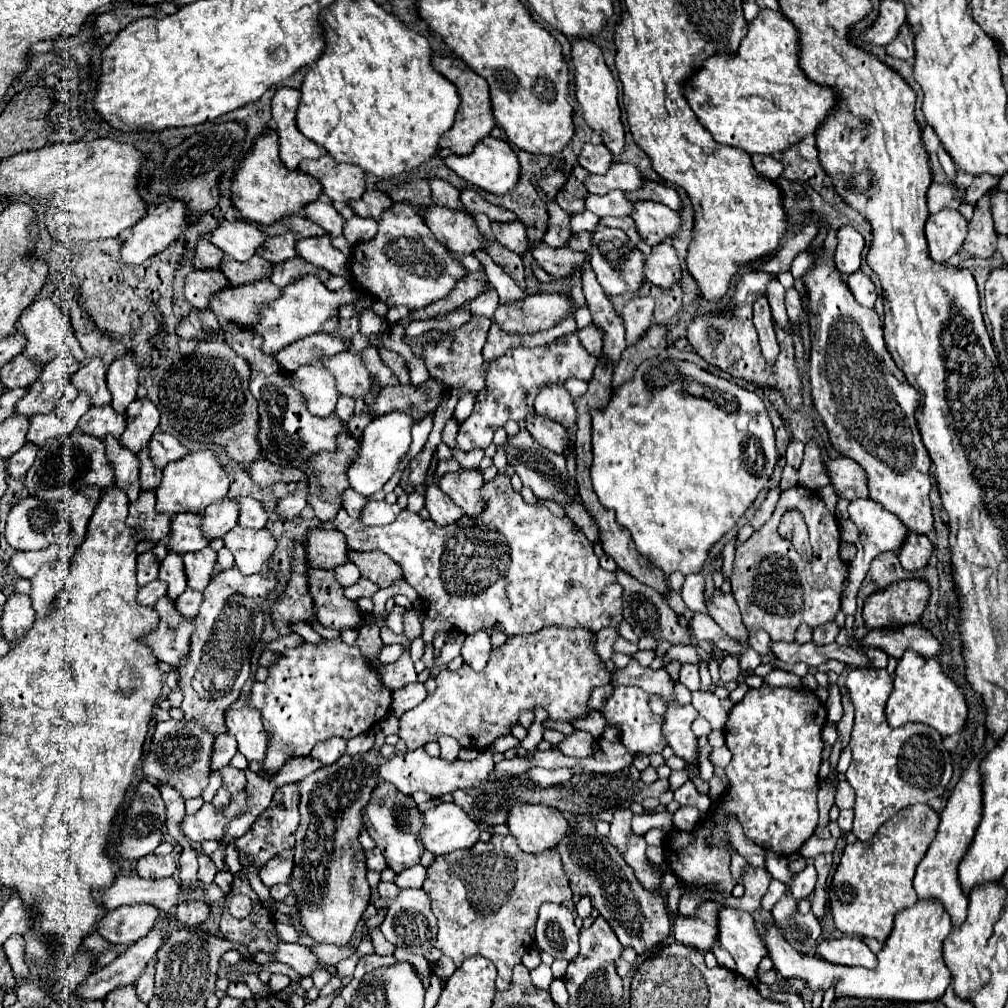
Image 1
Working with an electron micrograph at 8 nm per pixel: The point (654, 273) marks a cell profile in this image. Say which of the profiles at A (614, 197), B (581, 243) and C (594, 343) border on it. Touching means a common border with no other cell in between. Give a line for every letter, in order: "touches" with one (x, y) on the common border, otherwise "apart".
A: apart
B: apart
C: apart

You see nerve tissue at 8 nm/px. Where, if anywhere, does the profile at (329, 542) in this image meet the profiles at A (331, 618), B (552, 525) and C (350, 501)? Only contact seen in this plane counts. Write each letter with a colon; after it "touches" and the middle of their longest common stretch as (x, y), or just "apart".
A: touches (320, 568)
B: touches (342, 533)
C: apart

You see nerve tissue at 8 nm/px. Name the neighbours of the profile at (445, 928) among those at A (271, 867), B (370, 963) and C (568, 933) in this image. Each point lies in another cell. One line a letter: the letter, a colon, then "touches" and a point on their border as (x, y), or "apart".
A: apart
B: apart
C: touches (537, 916)

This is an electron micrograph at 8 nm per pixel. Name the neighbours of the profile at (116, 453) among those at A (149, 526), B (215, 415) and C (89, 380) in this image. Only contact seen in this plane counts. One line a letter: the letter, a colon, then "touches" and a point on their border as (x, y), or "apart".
A: touches (137, 497)
B: apart
C: apart

